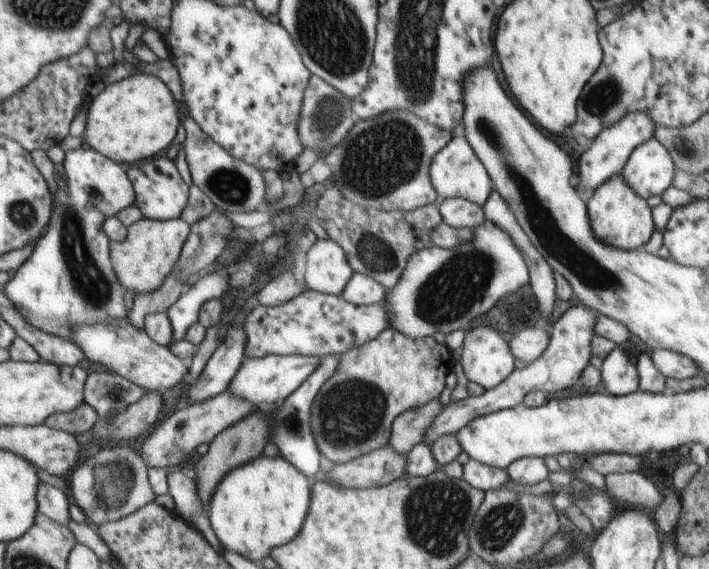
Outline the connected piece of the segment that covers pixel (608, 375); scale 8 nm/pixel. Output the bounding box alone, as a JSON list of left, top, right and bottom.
[601,345,639,396]

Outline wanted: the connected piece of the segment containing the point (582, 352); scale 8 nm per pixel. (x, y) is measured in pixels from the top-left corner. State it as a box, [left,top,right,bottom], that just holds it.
[422,303,598,446]

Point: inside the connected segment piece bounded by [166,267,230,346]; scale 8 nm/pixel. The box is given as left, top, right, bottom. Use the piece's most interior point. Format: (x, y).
(184, 313)

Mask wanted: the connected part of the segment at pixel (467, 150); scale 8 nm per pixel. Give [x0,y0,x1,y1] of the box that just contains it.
[429,128,494,207]

